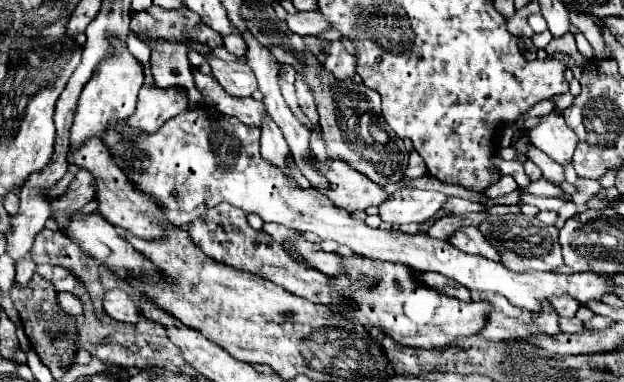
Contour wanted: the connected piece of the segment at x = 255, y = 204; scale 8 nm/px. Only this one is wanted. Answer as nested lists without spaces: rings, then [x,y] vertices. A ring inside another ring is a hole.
[[[197,107],[197,109],[189,109],[189,111],[169,119],[155,133],[149,133],[149,135],[143,133],[135,141],[133,141],[133,129],[127,123],[123,123],[123,127],[119,127],[119,123],[111,123],[111,127],[107,127],[107,135],[103,135],[103,141],[105,141],[107,149],[111,151],[111,157],[117,163],[117,167],[127,175],[127,179],[131,179],[133,187],[137,191],[151,195],[155,199],[155,203],[159,203],[159,207],[163,207],[163,211],[167,211],[167,219],[171,219],[171,223],[177,227],[189,225],[193,219],[197,219],[209,207],[215,207],[219,203],[229,203],[233,207],[239,207],[245,213],[257,213],[265,223],[285,225],[299,233],[313,233],[321,239],[333,239],[337,243],[343,243],[343,245],[351,247],[357,255],[379,259],[379,261],[403,263],[415,271],[441,273],[441,275],[465,285],[467,289],[499,293],[499,295],[507,297],[515,307],[521,307],[527,311],[539,311],[541,301],[547,301],[551,295],[565,293],[565,295],[577,299],[579,303],[587,303],[591,300],[601,301],[605,294],[603,286],[605,286],[607,278],[604,275],[597,275],[597,273],[571,273],[571,275],[539,273],[539,271],[513,273],[497,261],[489,261],[481,255],[463,253],[457,247],[453,247],[449,241],[433,239],[427,233],[407,235],[403,231],[393,231],[393,229],[371,229],[365,221],[359,221],[351,213],[331,205],[329,199],[325,199],[313,187],[301,189],[293,179],[287,179],[287,175],[283,175],[283,171],[279,171],[279,167],[275,167],[273,163],[267,163],[267,159],[263,159],[259,153],[259,135],[261,135],[259,127],[249,127],[243,123],[223,123],[223,119],[225,117],[219,115],[217,111],[215,111],[215,119],[213,119],[203,107]],[[133,151],[141,163],[141,169],[133,169],[133,155],[131,155]],[[143,153],[149,153],[149,157],[143,159],[141,157]]]

